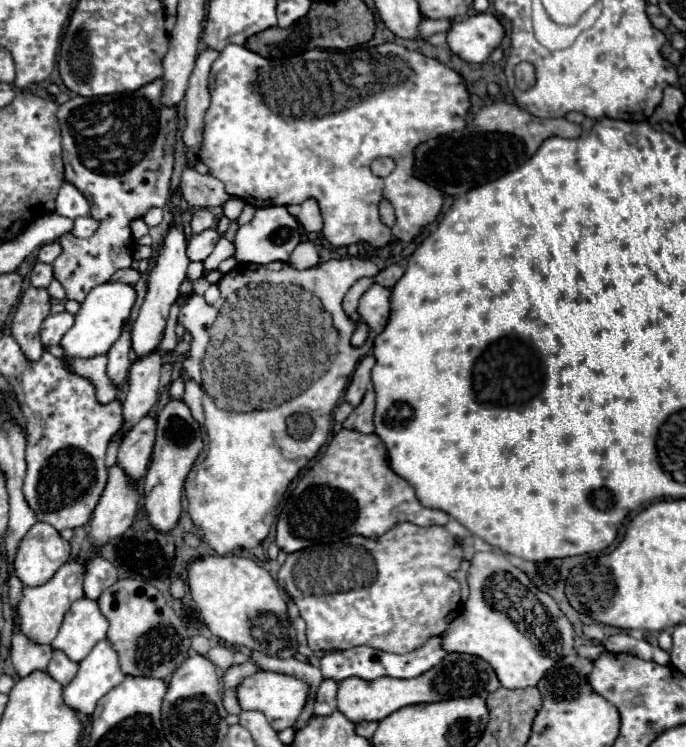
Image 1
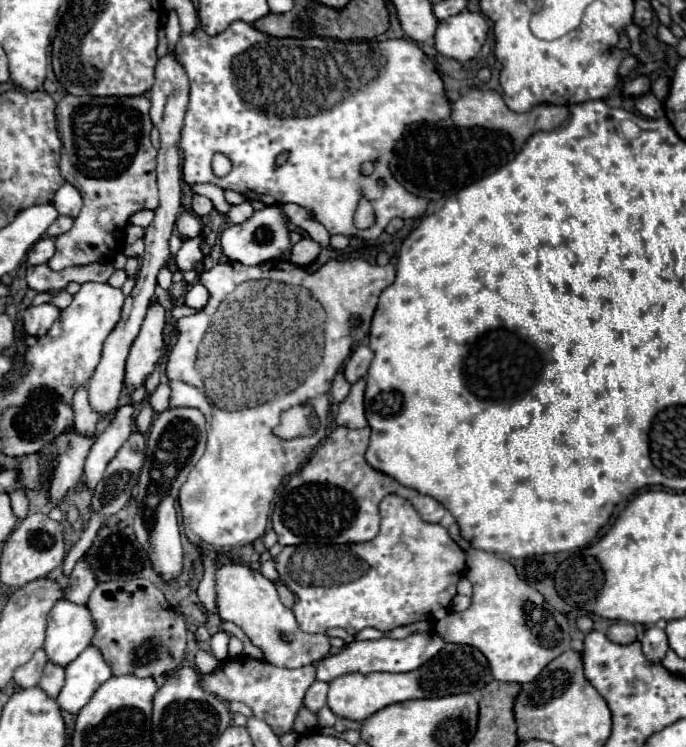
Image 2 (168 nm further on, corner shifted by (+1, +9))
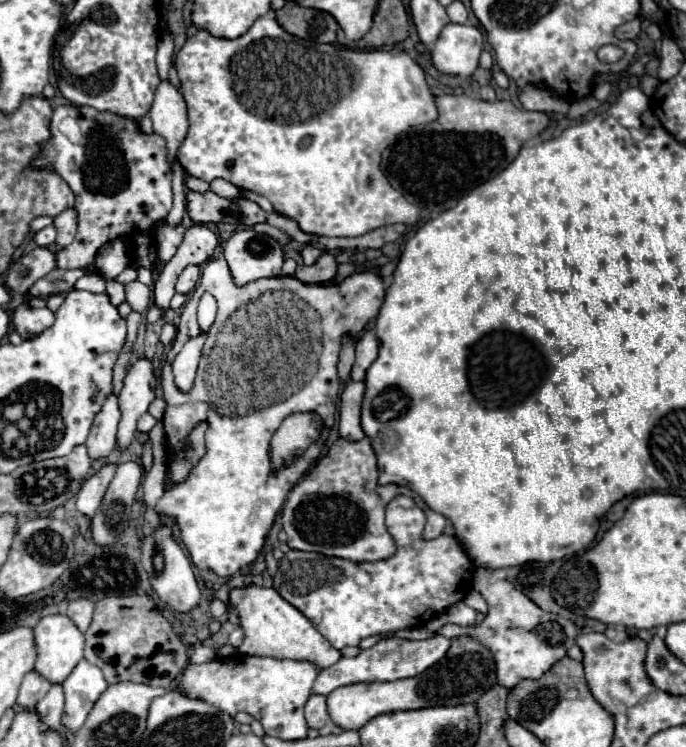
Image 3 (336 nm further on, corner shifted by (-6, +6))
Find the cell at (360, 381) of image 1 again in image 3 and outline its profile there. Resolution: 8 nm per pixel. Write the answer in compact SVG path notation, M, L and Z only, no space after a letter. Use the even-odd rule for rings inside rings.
M364 331L364 335L356 341L356 363L352 367L352 381L364 381L368 367L378 357L378 339L372 331Z

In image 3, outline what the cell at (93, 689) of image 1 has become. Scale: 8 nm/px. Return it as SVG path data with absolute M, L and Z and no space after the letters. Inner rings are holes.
M82 659L68 675L68 679L62 683L62 687L66 695L62 723L70 731L78 731L78 727L82 727L98 697L108 689L108 683L100 667Z

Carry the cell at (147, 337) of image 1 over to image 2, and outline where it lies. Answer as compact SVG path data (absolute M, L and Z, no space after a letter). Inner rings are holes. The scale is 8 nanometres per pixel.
M153 304L147 310L145 322L141 326L139 336L135 338L125 368L125 388L133 392L141 388L149 374L155 370L157 360L163 354L163 326L165 326L165 310L161 304Z

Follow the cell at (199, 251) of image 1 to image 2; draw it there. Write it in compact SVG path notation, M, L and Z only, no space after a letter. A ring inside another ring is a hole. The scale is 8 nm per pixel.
M187 240L183 242L183 246L179 248L177 256L175 256L175 264L181 272L187 272L187 270L193 270L201 264L203 260L203 252L201 252L201 240Z

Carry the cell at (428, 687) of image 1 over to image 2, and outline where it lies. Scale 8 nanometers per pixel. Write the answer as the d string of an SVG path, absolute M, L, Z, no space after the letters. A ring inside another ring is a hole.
M445 644L443 650L433 656L427 664L423 664L417 670L405 672L405 674L383 674L383 672L371 672L371 674L343 674L329 682L329 694L327 694L327 706L335 716L363 722L377 710L405 700L415 698L441 698L451 694L465 694L465 692L479 692L483 686L487 686L493 680L491 668L487 658L473 646L461 646L461 644Z

